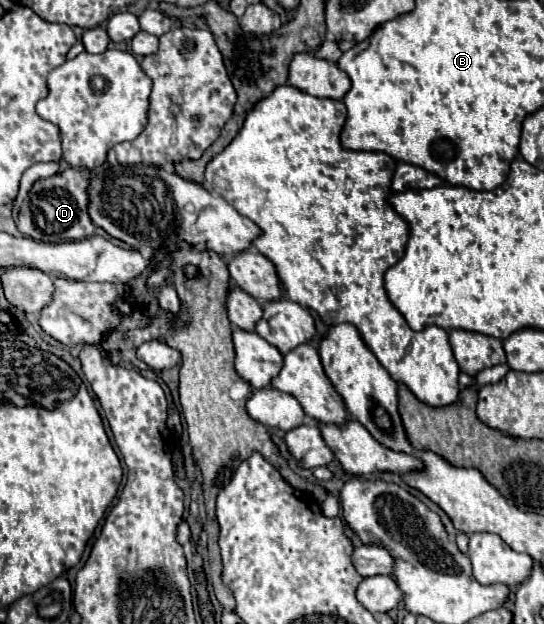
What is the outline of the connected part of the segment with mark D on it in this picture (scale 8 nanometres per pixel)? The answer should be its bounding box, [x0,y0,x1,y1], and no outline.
[17,169,95,243]

